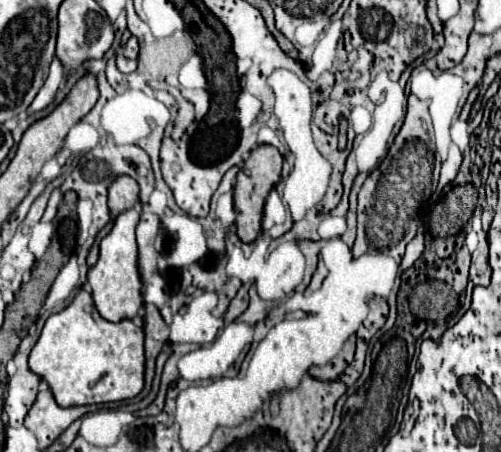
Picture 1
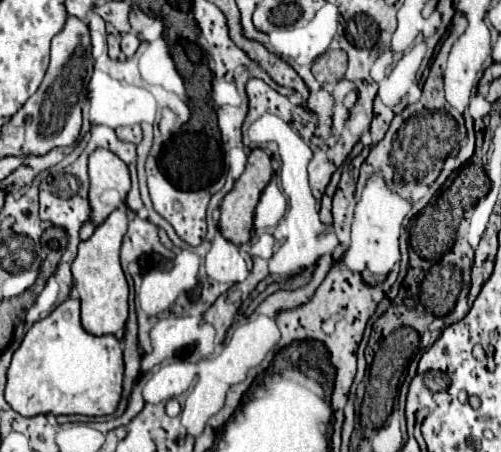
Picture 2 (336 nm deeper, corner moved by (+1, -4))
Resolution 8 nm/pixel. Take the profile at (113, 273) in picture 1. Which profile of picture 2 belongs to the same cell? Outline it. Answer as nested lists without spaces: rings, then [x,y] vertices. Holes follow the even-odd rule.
[[[116,210],[108,216],[104,224],[100,224],[94,234],[80,242],[80,250],[76,260],[72,262],[74,286],[80,294],[80,316],[82,328],[94,336],[116,334],[124,328],[128,318],[128,282],[120,268],[120,244],[126,234],[128,218],[126,212]]]

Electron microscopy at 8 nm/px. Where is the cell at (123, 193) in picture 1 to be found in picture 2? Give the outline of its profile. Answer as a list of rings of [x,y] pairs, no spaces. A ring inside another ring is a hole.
[[[96,148],[88,158],[90,176],[90,220],[86,224],[102,224],[110,212],[124,208],[130,190],[130,174],[126,164],[110,150]]]

